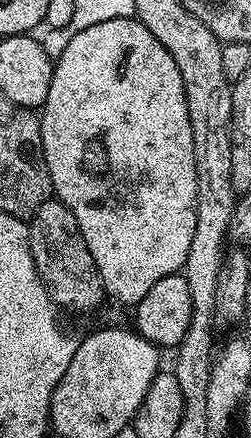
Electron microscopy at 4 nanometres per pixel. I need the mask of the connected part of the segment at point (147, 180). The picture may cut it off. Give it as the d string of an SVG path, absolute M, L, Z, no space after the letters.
M136 17L116 18L115 20L107 20L103 24L91 24L91 28L83 28L83 32L71 36L67 48L63 48L63 52L54 61L53 75L51 76L51 92L47 92L47 100L45 105L40 107L39 117L41 119L43 156L47 160L47 172L51 176L51 184L53 185L56 201L62 202L71 212L71 216L75 216L75 224L79 224L79 232L83 232L83 240L87 240L87 248L91 248L91 256L99 268L101 284L105 288L106 295L110 299L114 298L117 302L135 304L139 300L143 300L143 296L147 296L147 292L151 292L151 288L155 284L159 284L159 280L163 280L163 276L171 276L184 271L187 252L191 252L191 236L195 236L195 216L197 215L195 180L197 177L195 176L195 148L193 147L193 137L191 136L191 120L187 116L187 96L183 92L183 76L179 76L179 68L175 68L175 60L171 60L171 52L167 52L167 48L163 48L163 44L159 44L159 40L155 40L155 36L151 36L151 32L147 32L145 25L138 22Z

